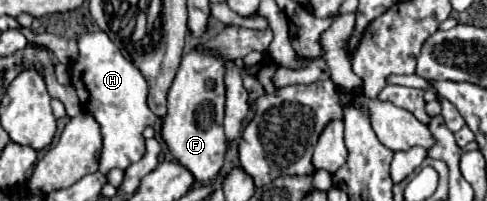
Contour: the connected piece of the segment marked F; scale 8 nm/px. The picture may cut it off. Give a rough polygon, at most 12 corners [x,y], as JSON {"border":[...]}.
{"border":[[190,49],[162,139],[196,181],[218,175],[226,69]]}

